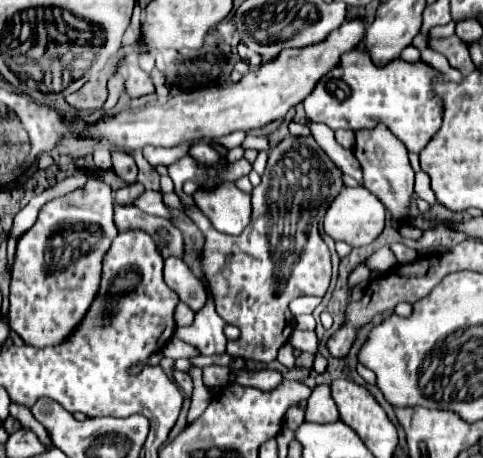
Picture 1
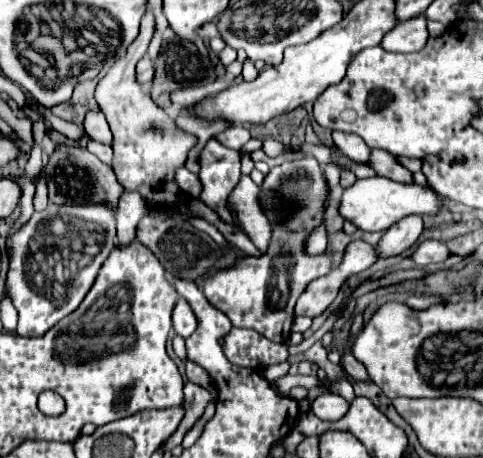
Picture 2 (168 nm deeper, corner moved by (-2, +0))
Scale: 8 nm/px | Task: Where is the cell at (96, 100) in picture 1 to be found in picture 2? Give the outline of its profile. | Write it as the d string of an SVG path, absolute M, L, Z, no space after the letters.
M104 71L92 81L78 83L74 87L74 95L66 103L60 103L60 105L52 107L52 113L62 117L62 119L66 119L66 121L82 125L88 111L100 111L100 107L98 107L98 103L94 99L94 89L96 89L98 81L102 79L102 75L104 75Z

